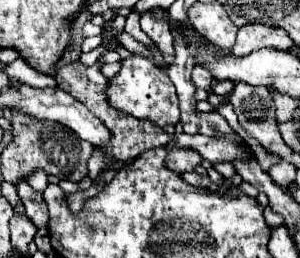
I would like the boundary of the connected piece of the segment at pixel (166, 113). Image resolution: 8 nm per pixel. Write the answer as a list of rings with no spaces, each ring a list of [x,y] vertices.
[[[132,53],[128,59],[120,61],[120,71],[108,79],[106,83],[106,99],[114,109],[120,109],[128,115],[134,115],[142,121],[152,121],[158,127],[176,125],[180,121],[178,97],[170,77],[156,67],[148,57],[140,53]]]

